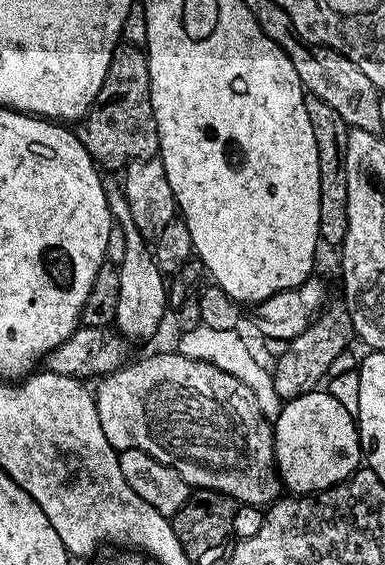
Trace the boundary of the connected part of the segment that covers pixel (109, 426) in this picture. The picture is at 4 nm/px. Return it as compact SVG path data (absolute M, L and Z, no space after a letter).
M170 352L170 354L153 354L150 358L139 359L138 362L136 360L130 361L115 373L104 375L96 383L96 386L95 397L99 423L102 424L103 433L107 436L107 440L118 452L123 450L145 450L155 460L159 460L163 464L167 464L175 472L179 472L181 479L188 482L190 487L202 490L218 490L220 494L226 494L229 498L236 498L238 503L247 506L264 507L278 497L279 475L273 461L273 426L270 419L262 414L258 399L255 397L255 391L244 380L231 376L206 362L200 362L194 358Z

